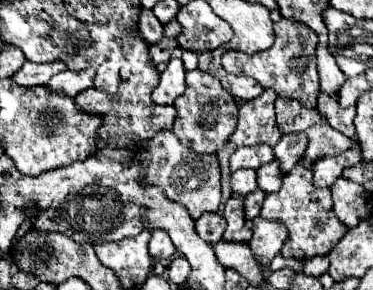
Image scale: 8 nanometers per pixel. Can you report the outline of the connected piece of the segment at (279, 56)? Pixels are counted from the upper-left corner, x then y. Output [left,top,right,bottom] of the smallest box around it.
[222,17,320,107]

